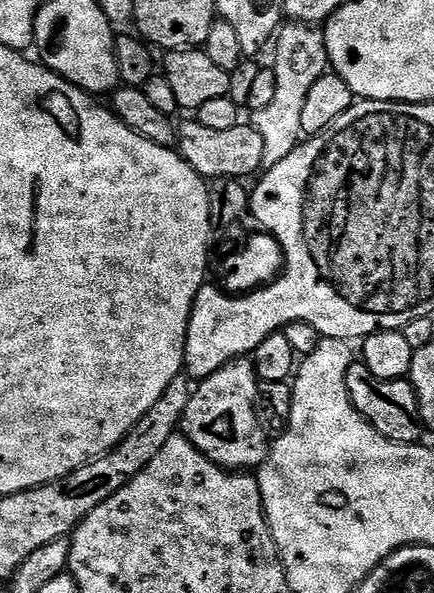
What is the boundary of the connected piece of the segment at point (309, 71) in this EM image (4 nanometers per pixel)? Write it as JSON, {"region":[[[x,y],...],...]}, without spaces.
{"region":[[[301,22],[283,23],[276,33],[273,48],[276,94],[266,109],[252,116],[253,127],[258,129],[260,138],[264,138],[263,169],[276,166],[276,162],[284,162],[284,158],[288,158],[288,154],[298,147],[303,135],[300,110],[304,110],[304,98],[308,98],[308,90],[312,90],[312,85],[328,72],[326,38],[317,27]]]}

